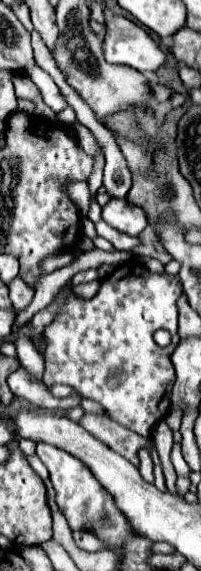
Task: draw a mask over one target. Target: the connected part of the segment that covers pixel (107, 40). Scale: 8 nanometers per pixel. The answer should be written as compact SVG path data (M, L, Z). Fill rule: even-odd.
M124 16L106 20L102 50L106 62L124 64L138 72L154 72L164 64L166 58L144 28Z

